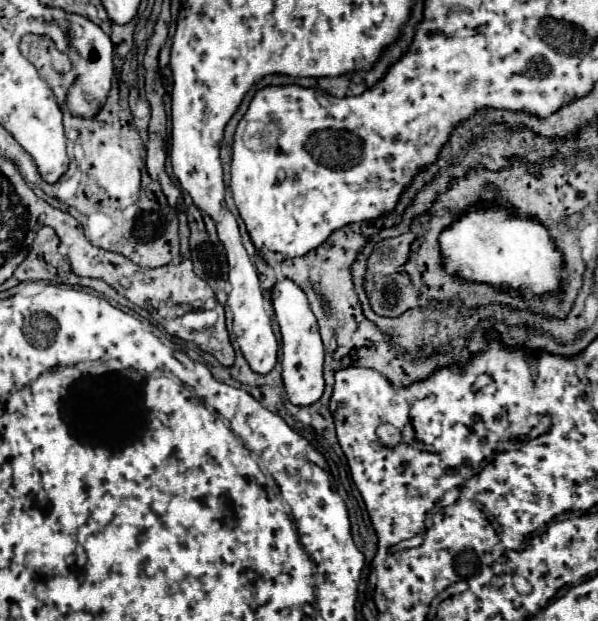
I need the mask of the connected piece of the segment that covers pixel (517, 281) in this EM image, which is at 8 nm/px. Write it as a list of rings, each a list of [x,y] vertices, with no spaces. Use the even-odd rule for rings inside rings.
[[[500,199],[472,203],[440,235],[444,271],[468,283],[484,283],[522,295],[560,295],[564,283],[564,257],[556,249],[550,229],[538,217],[520,217]]]

